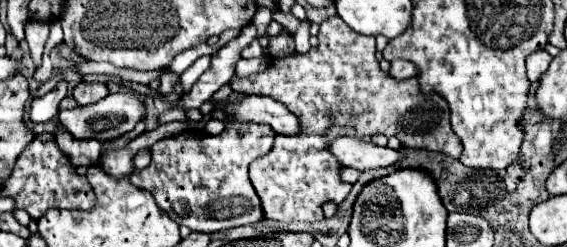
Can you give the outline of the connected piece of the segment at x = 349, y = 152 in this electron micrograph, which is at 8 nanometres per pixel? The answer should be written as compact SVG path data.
M335 137L333 141L329 141L329 151L337 157L337 161L341 161L341 165L359 171L387 167L399 161L399 151L389 147L377 147L355 137Z

